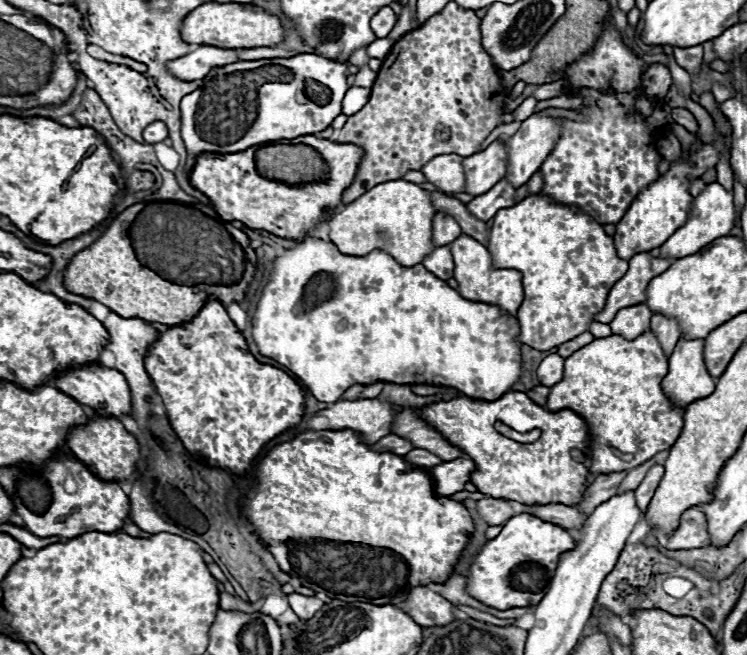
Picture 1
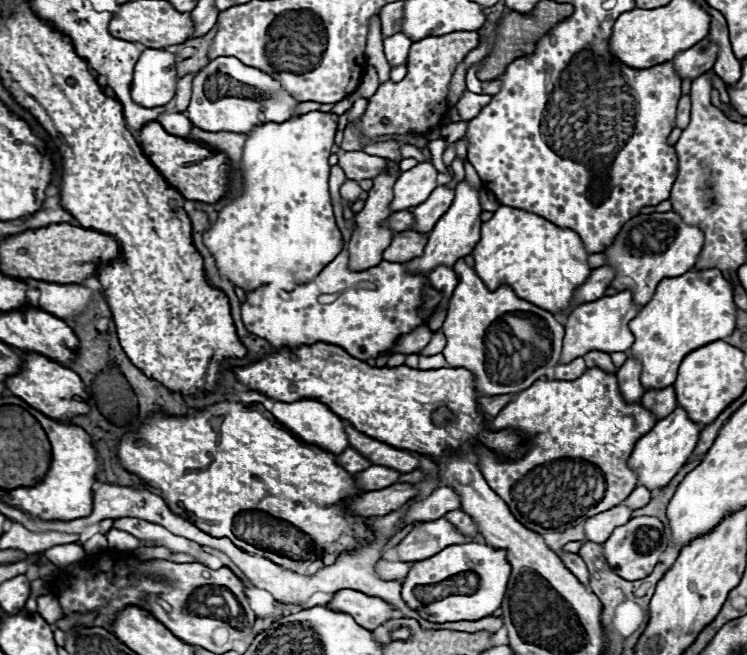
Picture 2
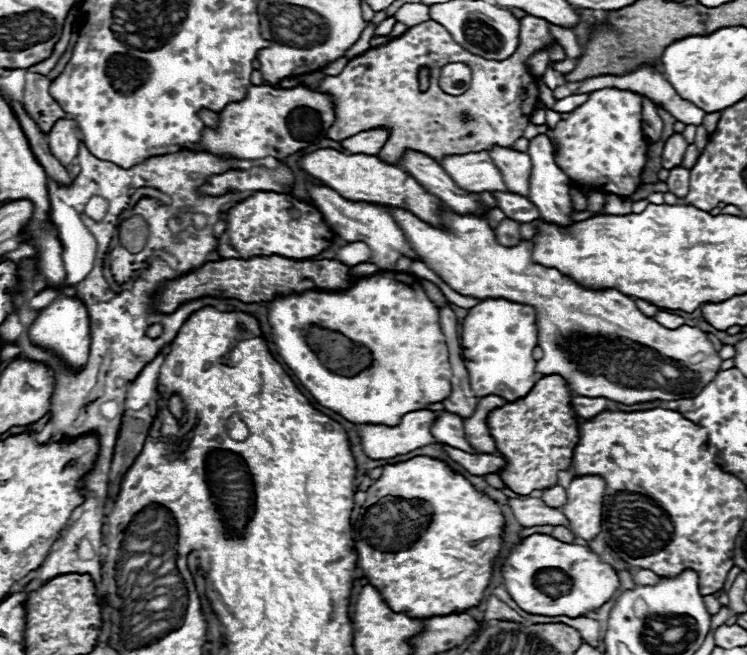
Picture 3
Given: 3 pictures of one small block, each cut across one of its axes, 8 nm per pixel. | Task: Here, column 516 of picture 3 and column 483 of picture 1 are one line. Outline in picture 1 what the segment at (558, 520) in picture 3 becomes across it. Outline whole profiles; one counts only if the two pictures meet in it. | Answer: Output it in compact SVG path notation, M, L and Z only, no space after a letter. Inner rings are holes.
M484 498L476 502L476 512L488 526L500 526L508 522L514 516L514 510L508 500L498 500L498 498Z

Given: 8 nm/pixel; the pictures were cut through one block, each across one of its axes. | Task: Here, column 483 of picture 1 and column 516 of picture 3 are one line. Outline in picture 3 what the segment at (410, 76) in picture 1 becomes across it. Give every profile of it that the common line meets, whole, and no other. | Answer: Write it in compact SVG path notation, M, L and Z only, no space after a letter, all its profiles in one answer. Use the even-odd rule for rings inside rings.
M524 16L520 18L518 42L510 58L486 60L464 50L434 20L408 28L400 38L390 40L382 48L370 48L352 58L338 76L326 76L318 86L320 92L330 92L336 100L336 122L328 130L328 138L340 142L354 132L386 128L390 136L376 154L386 164L398 164L406 150L420 152L440 164L452 154L480 152L494 146L514 148L514 142L524 136L540 98L538 78L530 74L526 60L552 46L554 36L546 20ZM450 62L462 62L472 70L470 88L460 96L450 96L438 86L440 68ZM420 66L430 68L430 88L426 92L418 88Z

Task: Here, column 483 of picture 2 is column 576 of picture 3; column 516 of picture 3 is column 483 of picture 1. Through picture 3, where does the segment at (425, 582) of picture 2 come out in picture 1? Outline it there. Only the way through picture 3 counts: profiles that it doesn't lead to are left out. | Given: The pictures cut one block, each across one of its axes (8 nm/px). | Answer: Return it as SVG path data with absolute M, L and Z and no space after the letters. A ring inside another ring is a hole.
M532 514L512 516L502 526L502 532L494 540L488 540L474 556L468 572L466 592L478 602L496 610L536 606L548 592L560 554L572 548L574 540L564 528L544 522Z

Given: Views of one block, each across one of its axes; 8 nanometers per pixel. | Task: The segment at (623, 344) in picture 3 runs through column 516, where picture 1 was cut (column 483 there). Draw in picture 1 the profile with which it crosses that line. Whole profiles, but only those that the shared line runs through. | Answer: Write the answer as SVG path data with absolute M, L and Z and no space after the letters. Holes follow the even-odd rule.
M460 234L452 244L450 244L452 256L454 256L454 278L458 282L458 292L466 300L476 300L484 304L494 304L500 310L504 310L510 316L518 314L518 308L524 300L524 290L522 290L522 274L518 270L506 270L506 268L492 268L490 252L486 250L484 244L474 240L468 234Z

